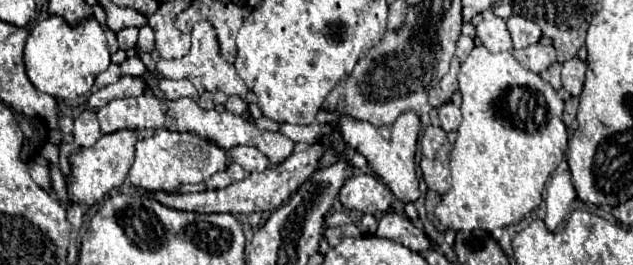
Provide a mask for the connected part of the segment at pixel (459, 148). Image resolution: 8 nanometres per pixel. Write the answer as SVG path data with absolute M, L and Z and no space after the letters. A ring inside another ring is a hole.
M483 45L473 51L459 67L459 93L461 93L461 125L457 141L449 155L449 191L435 207L435 217L445 229L473 231L495 227L509 227L533 213L541 205L541 191L555 167L563 161L567 151L567 129L561 121L563 99L555 89L545 83L537 73L525 69L509 53L491 53Z

